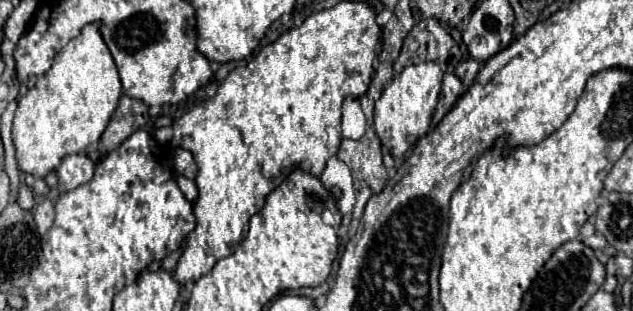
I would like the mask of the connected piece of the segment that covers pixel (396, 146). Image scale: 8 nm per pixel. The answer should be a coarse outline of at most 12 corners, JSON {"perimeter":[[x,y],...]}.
{"perimeter":[[443,71],[395,75],[375,103],[375,131],[405,157],[429,131]]}

